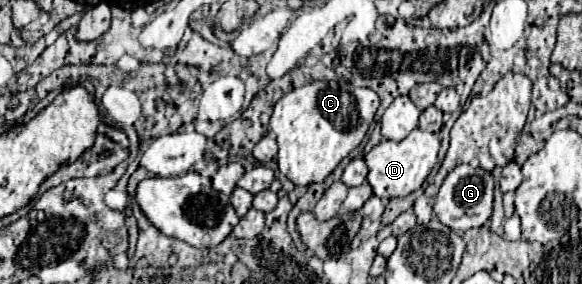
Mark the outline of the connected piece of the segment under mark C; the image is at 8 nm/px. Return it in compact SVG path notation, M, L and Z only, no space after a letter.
M314 81L284 95L270 119L270 131L278 141L278 167L294 185L322 183L334 167L360 145L374 121L380 101L372 89L360 89L346 81Z

